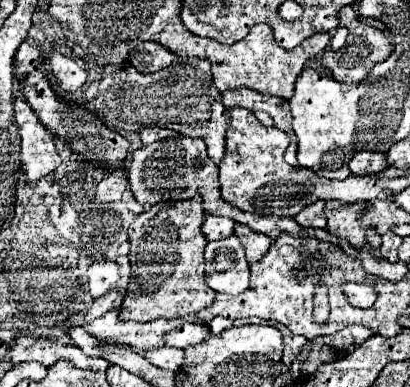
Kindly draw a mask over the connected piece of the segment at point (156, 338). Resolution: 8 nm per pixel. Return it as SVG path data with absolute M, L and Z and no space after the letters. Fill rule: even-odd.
M119 309L107 311L105 315L97 317L85 329L95 335L99 341L109 341L113 345L125 345L137 353L145 353L149 349L165 347L165 333L179 327L183 323L195 323L195 315L177 319L156 319L151 323L135 323L135 321L121 321Z

